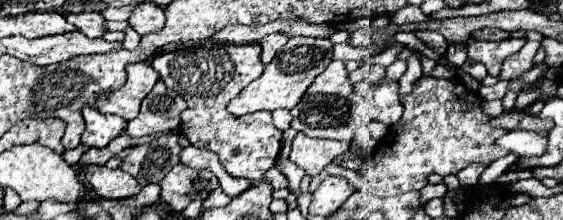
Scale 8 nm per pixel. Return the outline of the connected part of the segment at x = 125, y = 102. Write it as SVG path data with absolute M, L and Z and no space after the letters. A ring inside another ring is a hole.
M149 63L129 65L127 83L121 89L109 93L105 101L97 101L95 107L101 113L115 113L125 121L131 121L139 113L141 101L147 97L147 93L153 89L157 81L159 81L159 75Z

